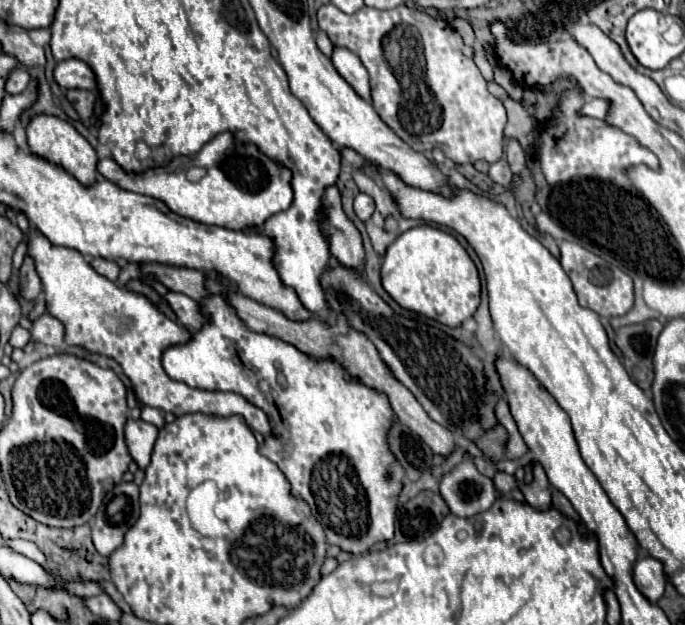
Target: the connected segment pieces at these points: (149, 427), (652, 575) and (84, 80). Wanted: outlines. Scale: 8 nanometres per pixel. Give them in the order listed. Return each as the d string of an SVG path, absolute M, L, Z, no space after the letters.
M128 418L128 422L124 424L124 436L130 456L144 470L150 464L150 454L158 436L158 428L144 420Z
M640 558L634 566L632 566L632 578L636 588L644 594L644 598L648 598L652 604L664 594L664 584L666 584L666 576L664 576L664 568L658 560L654 558Z
M62 60L54 70L54 80L60 88L86 88L96 90L96 76L92 68L82 60Z

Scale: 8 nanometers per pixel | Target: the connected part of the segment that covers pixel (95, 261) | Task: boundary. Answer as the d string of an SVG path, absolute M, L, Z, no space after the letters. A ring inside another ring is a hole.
M92 258L90 264L92 264L92 268L94 268L98 274L102 274L102 276L106 276L108 280L116 282L118 272L120 272L120 268L118 268L116 262L112 262L112 260L104 260L104 258Z

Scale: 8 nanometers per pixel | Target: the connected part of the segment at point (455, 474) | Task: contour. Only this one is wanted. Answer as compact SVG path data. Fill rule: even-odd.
M470 460L456 464L442 476L440 494L454 516L476 516L488 510L498 498L494 482L480 474Z

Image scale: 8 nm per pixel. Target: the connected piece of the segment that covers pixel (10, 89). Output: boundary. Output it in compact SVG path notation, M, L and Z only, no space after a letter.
M16 68L12 70L12 74L6 80L6 92L8 94L20 94L26 90L26 86L30 84L30 74L26 72L26 68Z

